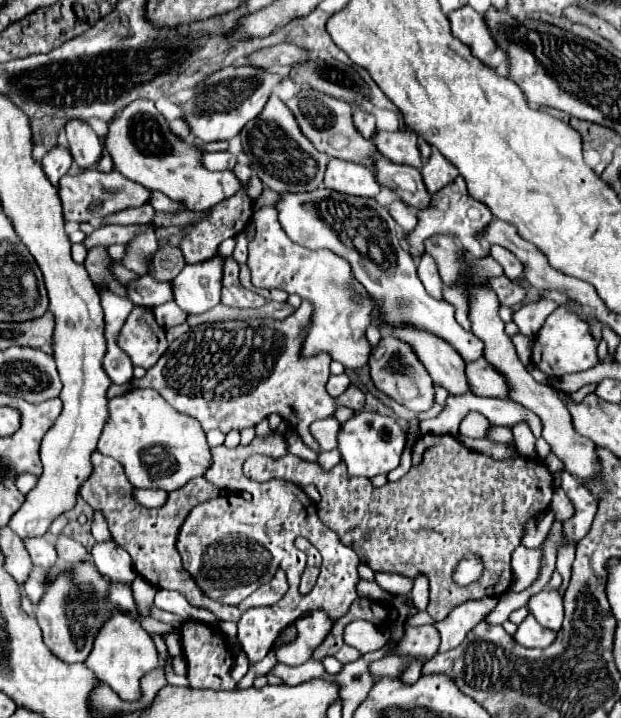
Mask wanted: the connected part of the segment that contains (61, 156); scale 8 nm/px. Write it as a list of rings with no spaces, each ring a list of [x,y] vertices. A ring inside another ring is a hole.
[[[58,144],[50,148],[42,158],[42,168],[54,186],[58,186],[58,180],[70,170],[70,166],[72,166],[72,154],[66,148],[60,148]]]

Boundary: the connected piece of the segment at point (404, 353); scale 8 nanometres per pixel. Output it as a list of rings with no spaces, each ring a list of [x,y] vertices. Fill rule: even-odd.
[[[382,336],[380,344],[376,348],[372,348],[370,352],[370,376],[374,386],[384,392],[388,398],[392,398],[394,402],[402,404],[404,408],[412,410],[412,412],[424,412],[432,406],[434,402],[434,388],[432,388],[432,378],[428,376],[426,368],[418,362],[416,354],[412,352],[412,348],[408,344],[404,344],[402,340],[394,338],[394,336]]]

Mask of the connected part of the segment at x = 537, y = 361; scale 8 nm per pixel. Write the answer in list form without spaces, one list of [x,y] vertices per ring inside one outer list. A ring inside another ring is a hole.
[[[558,306],[558,310],[546,318],[544,326],[534,338],[532,362],[542,372],[546,372],[550,378],[562,378],[566,374],[584,372],[596,366],[598,364],[596,348],[598,348],[598,342],[592,338],[588,324],[584,324],[578,316],[570,314],[564,306]]]

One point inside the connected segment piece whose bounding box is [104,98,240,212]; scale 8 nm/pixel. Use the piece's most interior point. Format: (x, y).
(144, 150)

